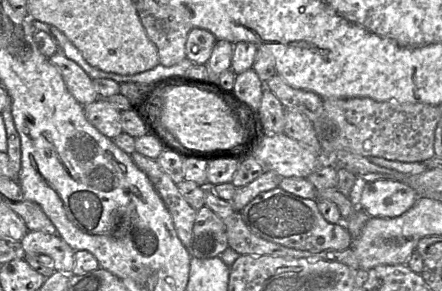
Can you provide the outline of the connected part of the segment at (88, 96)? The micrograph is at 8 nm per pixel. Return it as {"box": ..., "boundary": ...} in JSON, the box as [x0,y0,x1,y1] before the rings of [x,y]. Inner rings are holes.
{"box":[49,50,98,106],"boundary":[[[58,50],[49,58],[49,61],[58,69],[67,89],[79,104],[85,106],[98,99],[94,80],[63,52]]]}

